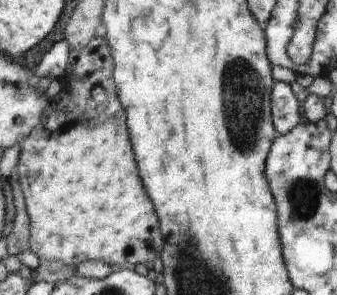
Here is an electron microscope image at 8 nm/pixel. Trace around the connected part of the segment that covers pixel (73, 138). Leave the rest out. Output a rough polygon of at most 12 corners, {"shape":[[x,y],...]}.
{"shape":[[109,43],[21,142],[41,260],[154,262]]}

